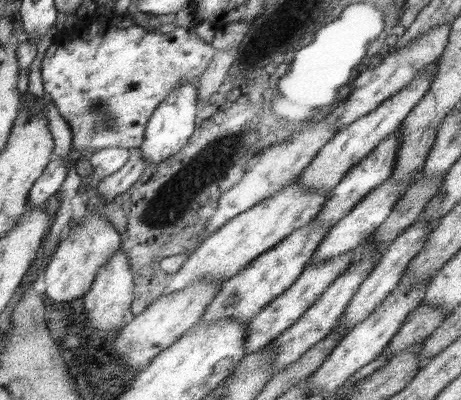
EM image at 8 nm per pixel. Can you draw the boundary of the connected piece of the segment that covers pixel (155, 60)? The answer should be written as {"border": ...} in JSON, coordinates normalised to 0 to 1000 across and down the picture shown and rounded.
{"border":[[[174,58],[161,85],[145,78],[126,83],[87,155],[87,175],[98,235],[108,240],[130,290],[154,320],[154,370],[191,395],[223,370],[302,370],[312,350],[319,305],[341,265],[384,215],[399,210],[401,198],[432,200],[458,163],[469,130],[458,110],[443,108],[430,93],[414,58],[386,63],[369,85],[343,85],[299,63],[258,73],[241,60],[217,85],[200,63]]]}

